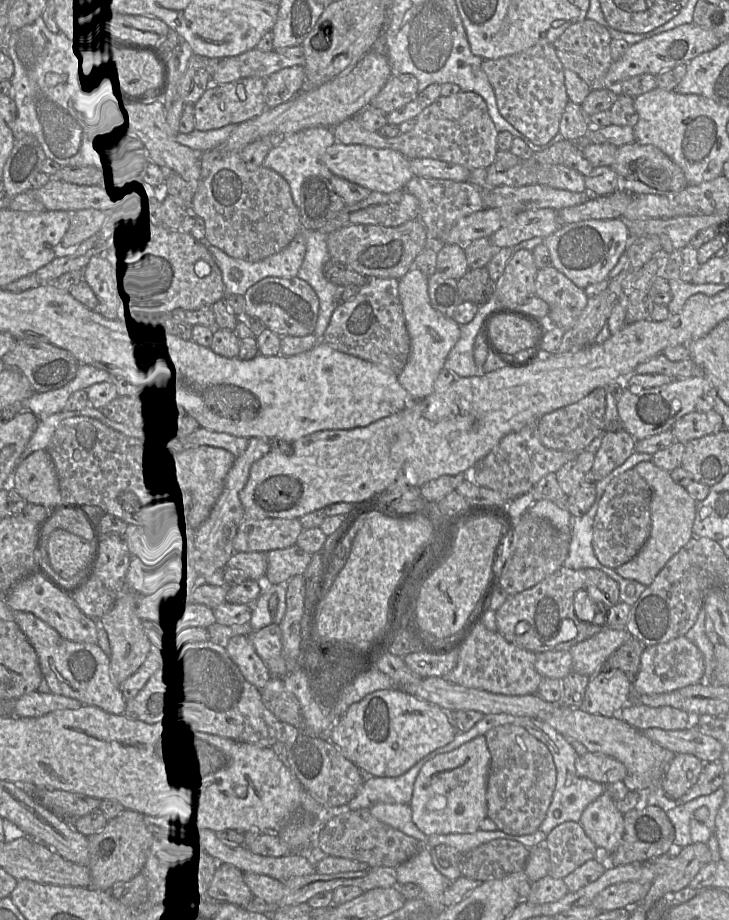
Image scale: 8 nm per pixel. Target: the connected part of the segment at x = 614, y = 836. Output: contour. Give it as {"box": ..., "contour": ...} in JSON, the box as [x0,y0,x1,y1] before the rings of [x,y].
{"box":[579,791,624,856],"contour":[[[606,791],[585,808],[579,821],[601,856],[614,852],[622,840],[624,814],[615,803],[610,792]]]}

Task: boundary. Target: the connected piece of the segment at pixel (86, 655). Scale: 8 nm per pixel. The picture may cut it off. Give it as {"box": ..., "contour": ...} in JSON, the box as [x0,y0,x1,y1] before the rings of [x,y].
{"box":[14,611,126,713],"contour":[[[14,611],[18,624],[35,649],[44,679],[51,693],[76,699],[83,705],[97,706],[104,711],[125,713],[126,700],[111,675],[110,658],[94,643],[80,643],[63,638],[54,628],[27,611]]]}

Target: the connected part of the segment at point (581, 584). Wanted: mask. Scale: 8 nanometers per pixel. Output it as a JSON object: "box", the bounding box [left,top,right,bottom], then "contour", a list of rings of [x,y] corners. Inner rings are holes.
{"box":[495,566,620,653],"contour":[[[563,566],[535,586],[509,595],[503,605],[495,611],[497,631],[508,642],[534,653],[569,650],[603,628],[608,628],[607,620],[599,625],[593,621],[581,621],[575,615],[575,594],[588,586],[595,586],[601,590],[612,605],[620,602],[618,583],[604,572],[594,568],[573,570]],[[520,621],[525,621],[529,625],[529,630],[522,635],[515,632],[515,627]]]}

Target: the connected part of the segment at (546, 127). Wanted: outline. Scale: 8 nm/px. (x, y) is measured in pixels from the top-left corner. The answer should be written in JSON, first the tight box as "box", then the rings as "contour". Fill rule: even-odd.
{"box":[482,44,569,145],"contour":[[[536,44],[518,54],[483,60],[482,69],[494,90],[501,116],[533,144],[543,145],[559,134],[562,113],[569,98],[564,85],[564,67],[552,44]]]}

